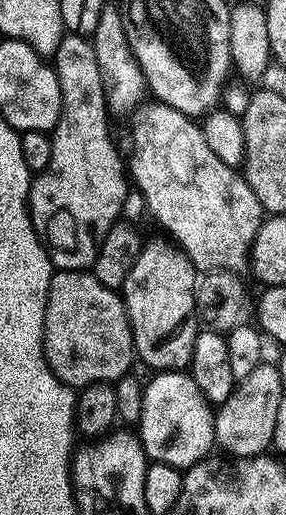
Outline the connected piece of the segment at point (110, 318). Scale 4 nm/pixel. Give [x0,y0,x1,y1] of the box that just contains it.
[44,270,133,389]

